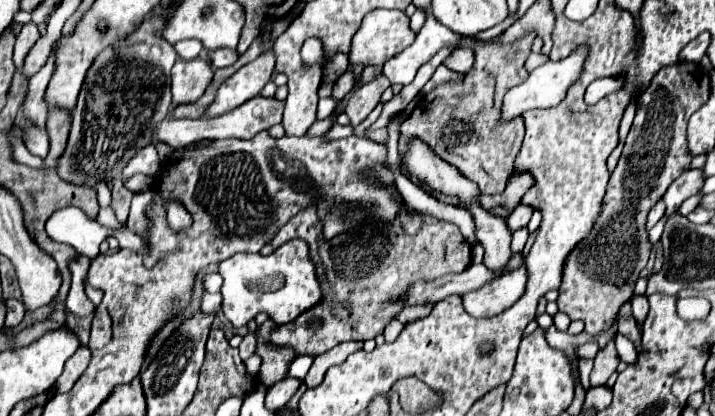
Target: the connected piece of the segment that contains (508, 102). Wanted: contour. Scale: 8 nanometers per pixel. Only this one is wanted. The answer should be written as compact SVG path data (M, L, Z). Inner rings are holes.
M581 44L577 46L565 60L559 60L559 62L547 62L539 68L535 68L529 78L511 88L507 94L505 94L505 100L503 100L503 118L515 118L531 108L551 108L551 106L557 106L563 96L567 96L567 90L571 88L571 84L575 84L583 72L583 64L587 60L587 46Z

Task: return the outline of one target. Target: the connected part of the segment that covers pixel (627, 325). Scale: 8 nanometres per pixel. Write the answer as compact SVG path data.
M625 302L619 308L619 332L625 334L637 346L637 350L641 348L641 334L639 334L639 328L637 328L635 318L631 314L631 304L629 302Z

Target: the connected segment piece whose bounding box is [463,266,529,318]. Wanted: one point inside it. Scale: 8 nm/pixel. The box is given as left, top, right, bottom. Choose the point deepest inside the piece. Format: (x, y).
(494, 298)

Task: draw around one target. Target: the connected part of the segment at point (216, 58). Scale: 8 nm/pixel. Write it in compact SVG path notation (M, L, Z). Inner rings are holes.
M215 50L215 52L209 52L209 60L213 62L215 68L223 68L223 66L231 66L239 60L239 52L237 50Z

